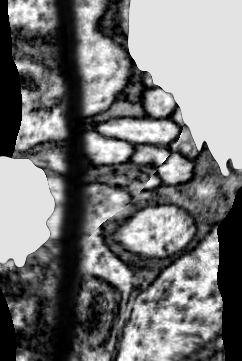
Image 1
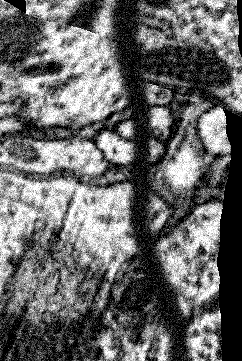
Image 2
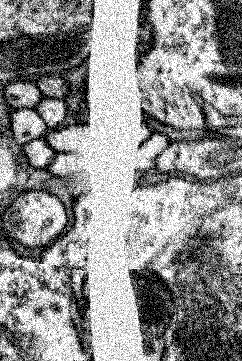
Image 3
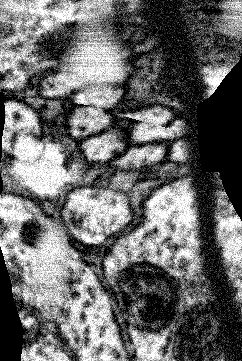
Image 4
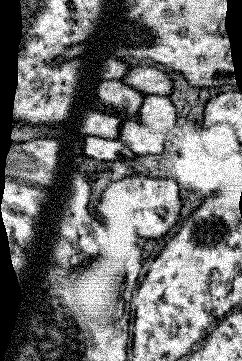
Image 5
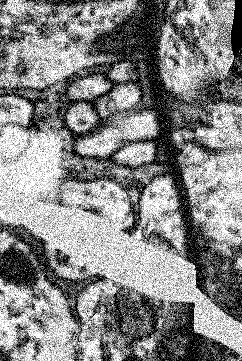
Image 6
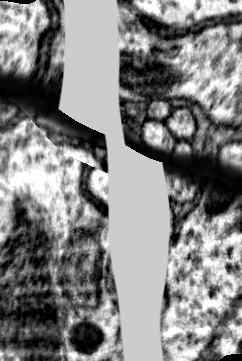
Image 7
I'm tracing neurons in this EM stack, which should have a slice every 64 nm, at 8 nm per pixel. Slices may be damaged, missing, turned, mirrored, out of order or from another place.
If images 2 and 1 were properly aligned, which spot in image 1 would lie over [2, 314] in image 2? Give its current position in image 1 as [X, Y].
[39, 315]

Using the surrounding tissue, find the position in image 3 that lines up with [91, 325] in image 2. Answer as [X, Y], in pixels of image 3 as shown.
[187, 334]

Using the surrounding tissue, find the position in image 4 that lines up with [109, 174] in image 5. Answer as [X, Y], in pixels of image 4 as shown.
[137, 181]

